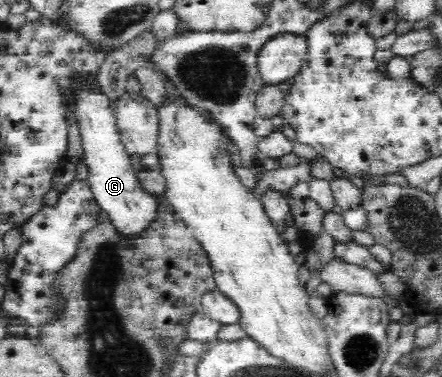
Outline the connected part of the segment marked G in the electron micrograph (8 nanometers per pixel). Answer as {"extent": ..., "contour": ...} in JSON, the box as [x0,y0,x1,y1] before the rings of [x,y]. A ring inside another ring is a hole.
{"extent":[77,84,159,235],"contour":[[[95,84],[92,88],[93,90],[81,90],[81,98],[77,102],[77,114],[81,118],[79,127],[83,139],[84,164],[89,169],[86,181],[98,206],[109,213],[116,226],[121,228],[121,233],[137,235],[153,219],[159,202],[156,195],[150,195],[139,186],[136,173],[130,164],[130,157],[120,142],[119,130],[112,114],[114,110],[98,90],[98,85]]]}

